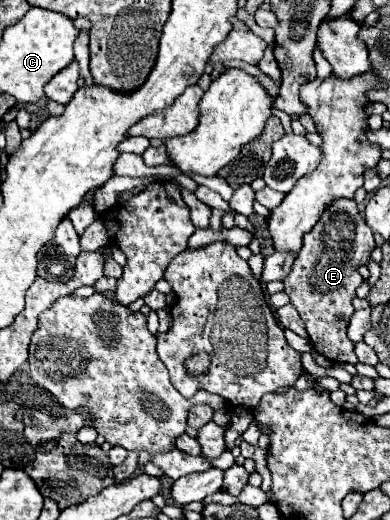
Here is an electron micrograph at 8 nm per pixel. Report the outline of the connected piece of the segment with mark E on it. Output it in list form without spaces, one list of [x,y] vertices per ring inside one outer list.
[[[338,200],[328,208],[324,218],[320,218],[316,228],[304,236],[300,254],[290,274],[282,280],[284,292],[290,296],[290,304],[298,310],[312,346],[336,364],[358,362],[354,342],[346,336],[346,326],[354,314],[352,298],[364,280],[356,268],[370,260],[372,250],[374,236],[362,214],[358,214],[358,204],[354,200]]]

